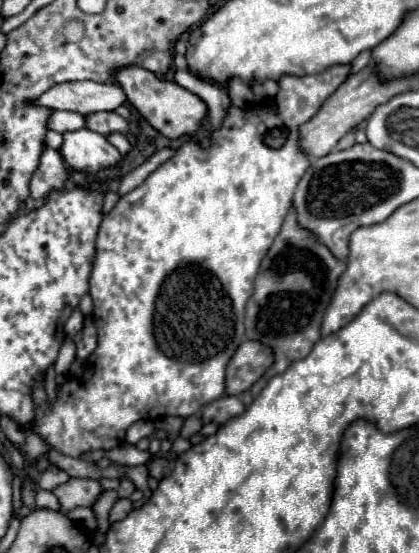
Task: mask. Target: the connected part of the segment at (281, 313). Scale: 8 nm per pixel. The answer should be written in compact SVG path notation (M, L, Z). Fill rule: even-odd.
M291 207L285 223L275 237L269 253L265 255L257 281L255 293L247 303L245 313L245 335L247 339L263 341L275 351L275 363L251 389L253 395L275 375L283 373L293 361L309 355L313 345L321 339L321 321L337 289L341 273L347 269L345 261L339 261L331 251L313 239L313 235L299 227L295 209Z

